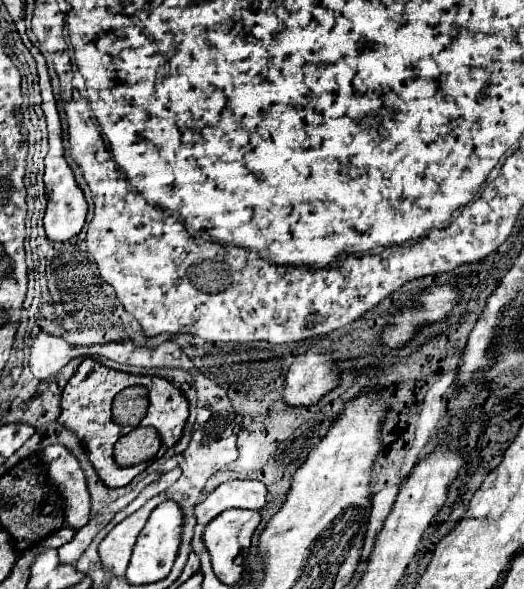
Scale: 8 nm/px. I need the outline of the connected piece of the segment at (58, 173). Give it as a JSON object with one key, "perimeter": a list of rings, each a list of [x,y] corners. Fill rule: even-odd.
{"perimeter":[[[28,45],[30,53],[36,60],[38,66],[38,76],[40,76],[40,92],[42,96],[42,110],[46,118],[48,140],[50,140],[50,150],[44,158],[44,184],[46,184],[46,198],[48,198],[48,208],[46,208],[46,216],[44,216],[44,228],[46,234],[52,242],[60,240],[70,240],[76,234],[80,234],[84,222],[86,222],[86,214],[88,214],[88,206],[84,200],[82,190],[78,188],[76,180],[74,180],[74,172],[70,170],[70,166],[64,160],[64,146],[62,146],[62,126],[60,126],[60,116],[57,110],[57,102],[50,86],[50,76],[48,76],[48,68],[46,68],[46,60],[44,56],[38,52],[33,45]]]}

